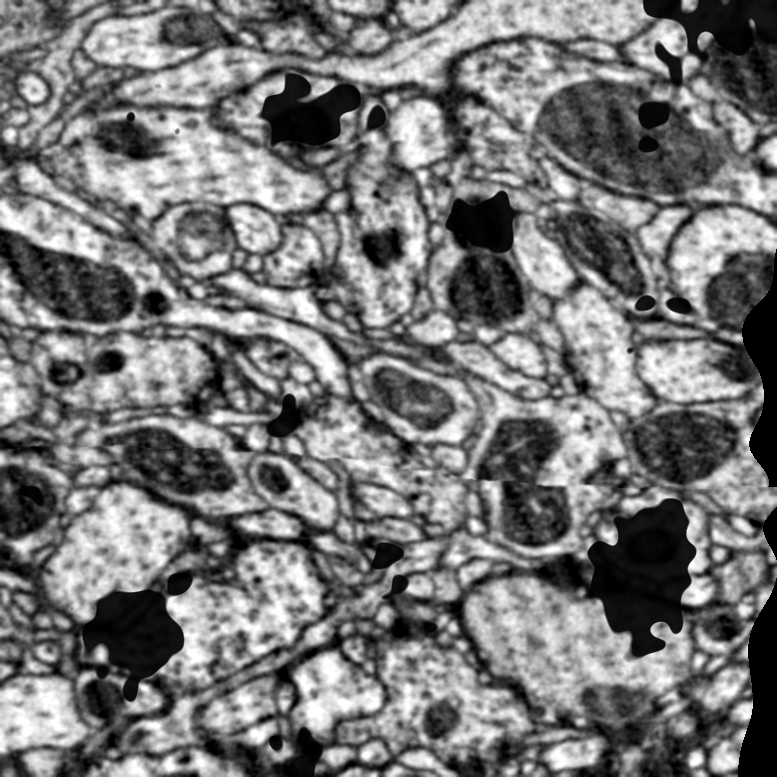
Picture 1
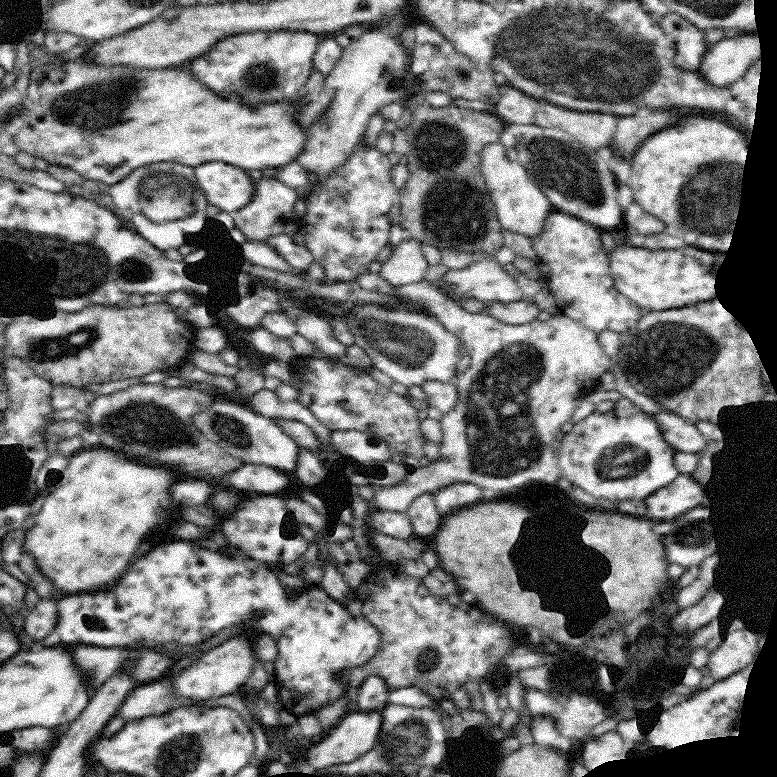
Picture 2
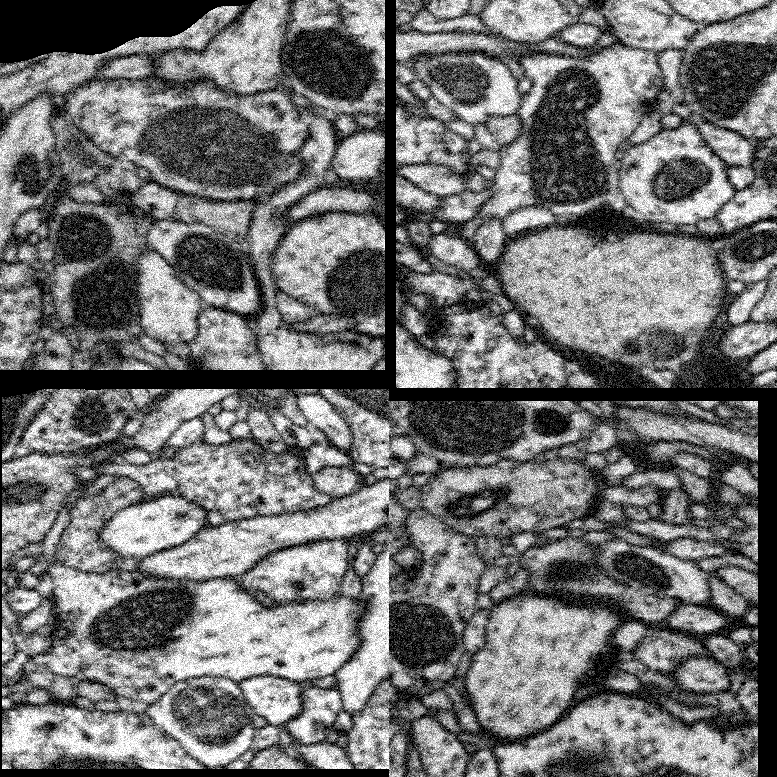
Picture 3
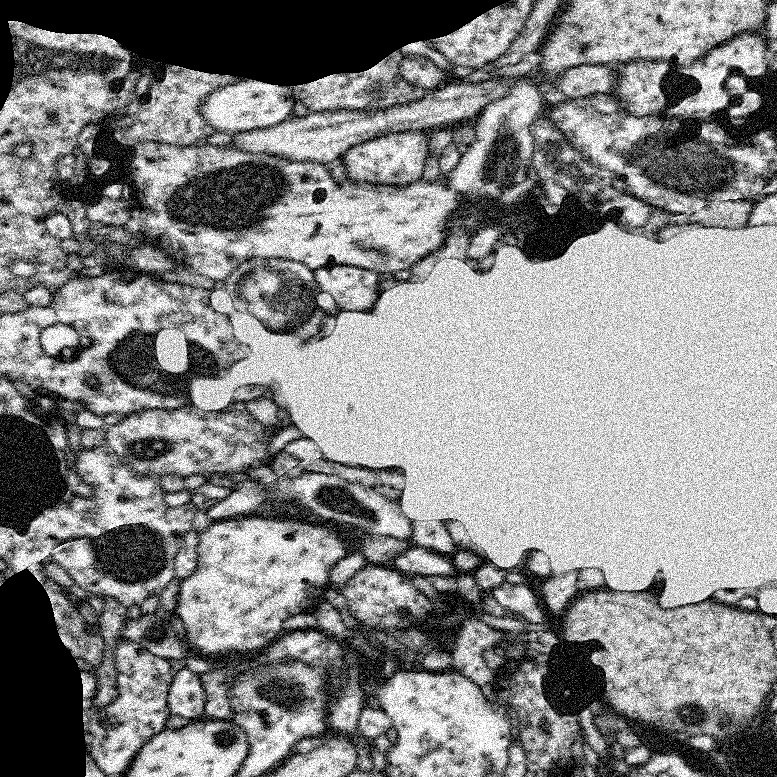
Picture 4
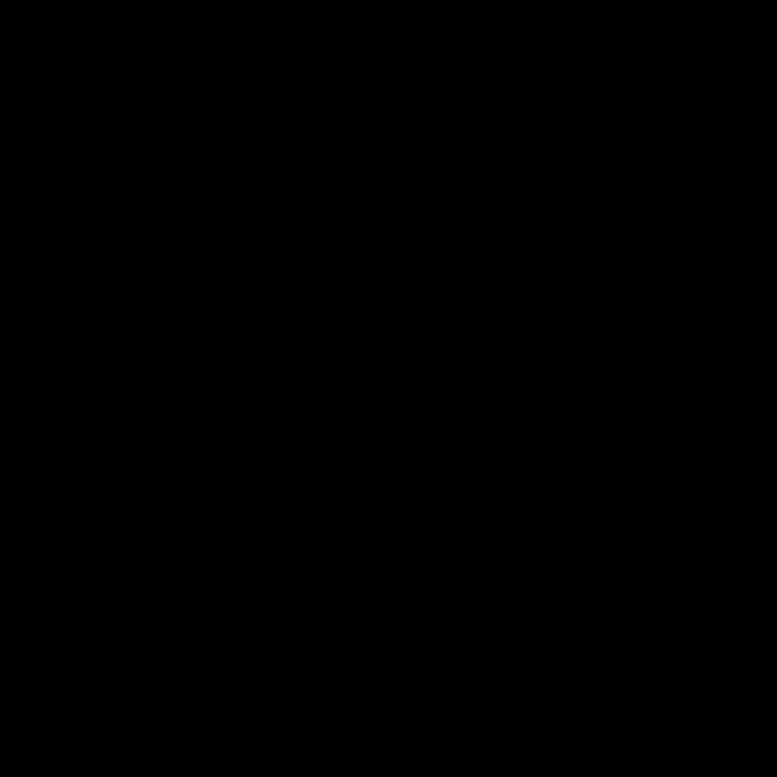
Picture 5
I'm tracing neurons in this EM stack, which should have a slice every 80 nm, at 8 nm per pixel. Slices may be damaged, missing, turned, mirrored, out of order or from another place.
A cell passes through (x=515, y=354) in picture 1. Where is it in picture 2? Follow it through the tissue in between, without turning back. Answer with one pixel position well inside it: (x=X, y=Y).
(x=487, y=282)

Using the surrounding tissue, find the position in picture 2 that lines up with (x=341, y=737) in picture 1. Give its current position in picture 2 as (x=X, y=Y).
(x=334, y=685)

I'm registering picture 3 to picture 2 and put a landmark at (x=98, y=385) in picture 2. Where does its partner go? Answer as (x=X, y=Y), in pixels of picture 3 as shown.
(x=519, y=539)

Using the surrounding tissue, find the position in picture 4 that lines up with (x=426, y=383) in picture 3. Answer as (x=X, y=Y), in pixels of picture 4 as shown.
(x=484, y=735)

